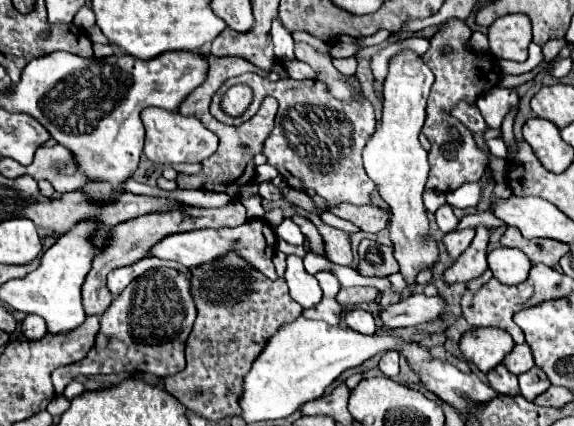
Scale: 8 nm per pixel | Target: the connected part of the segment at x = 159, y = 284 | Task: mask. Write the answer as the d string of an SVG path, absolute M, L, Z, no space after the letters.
M171 268L149 272L153 278L135 278L101 316L101 328L95 336L95 346L89 354L69 366L53 372L53 386L63 394L67 384L77 376L95 374L135 374L151 372L157 376L177 374L185 368L185 340L193 328L197 310L191 294L191 280Z

